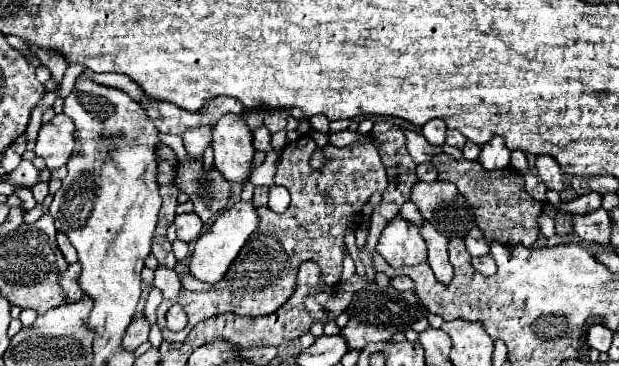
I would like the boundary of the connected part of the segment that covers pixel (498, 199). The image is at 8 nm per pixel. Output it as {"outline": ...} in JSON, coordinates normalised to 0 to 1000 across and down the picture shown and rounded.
{"outline":[[[721,421],[704,426],[701,454],[711,470],[711,492],[717,497],[730,497],[737,503],[737,514],[743,519],[743,530],[759,546],[763,568],[766,568],[766,596],[769,596],[769,617],[782,634],[782,650],[792,661],[808,661],[808,667],[843,667],[850,678],[856,678],[869,639],[869,590],[876,585],[876,552],[856,541],[853,530],[847,530],[847,481],[837,475],[827,459],[817,464],[798,464],[788,470],[775,454],[775,443],[763,443],[753,432],[733,437]]]}

